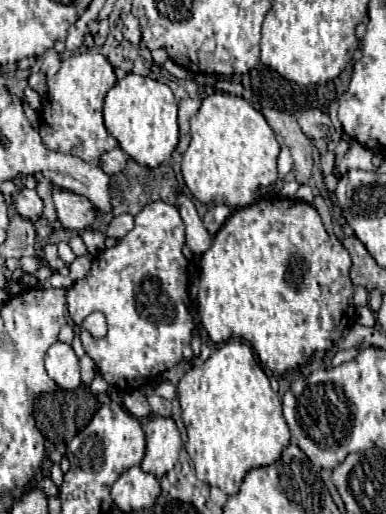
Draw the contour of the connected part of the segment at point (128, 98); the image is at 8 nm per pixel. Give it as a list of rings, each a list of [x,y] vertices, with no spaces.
[[[128,73],[106,93],[104,99],[106,129],[118,139],[120,147],[138,163],[158,167],[178,145],[178,104],[170,87],[150,77]]]

